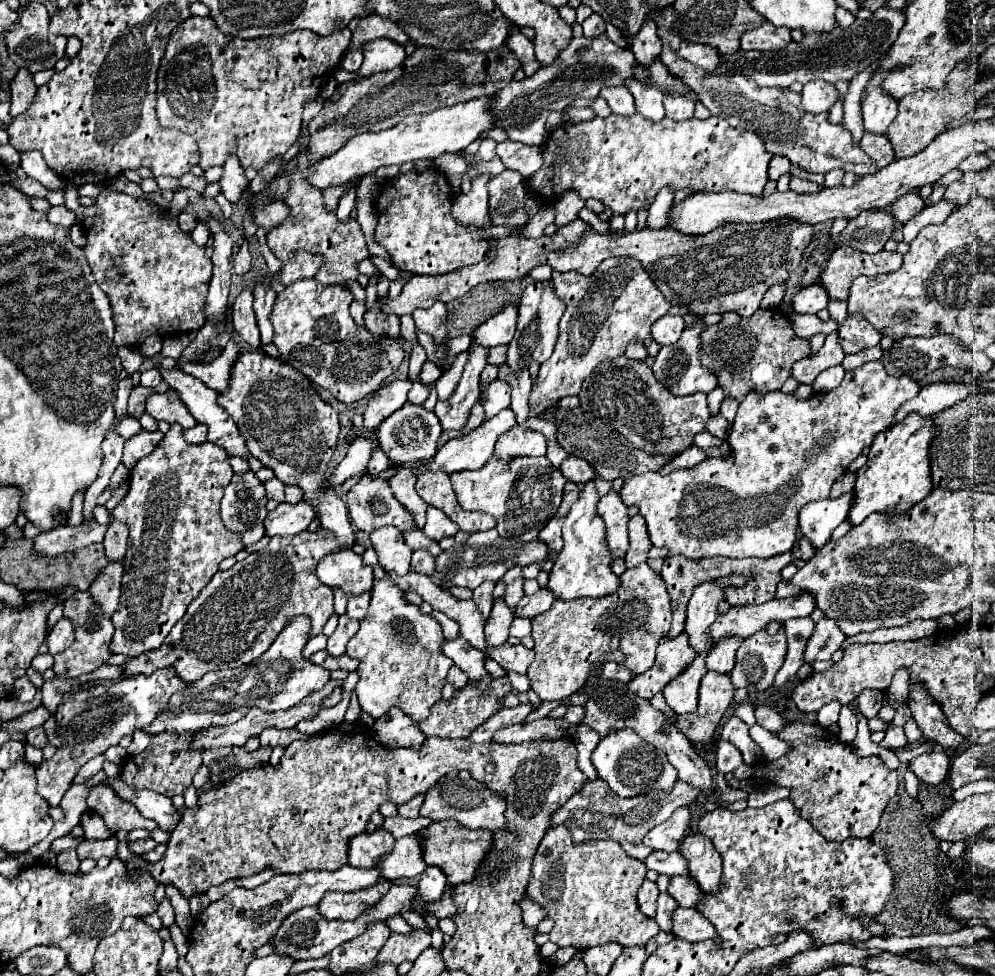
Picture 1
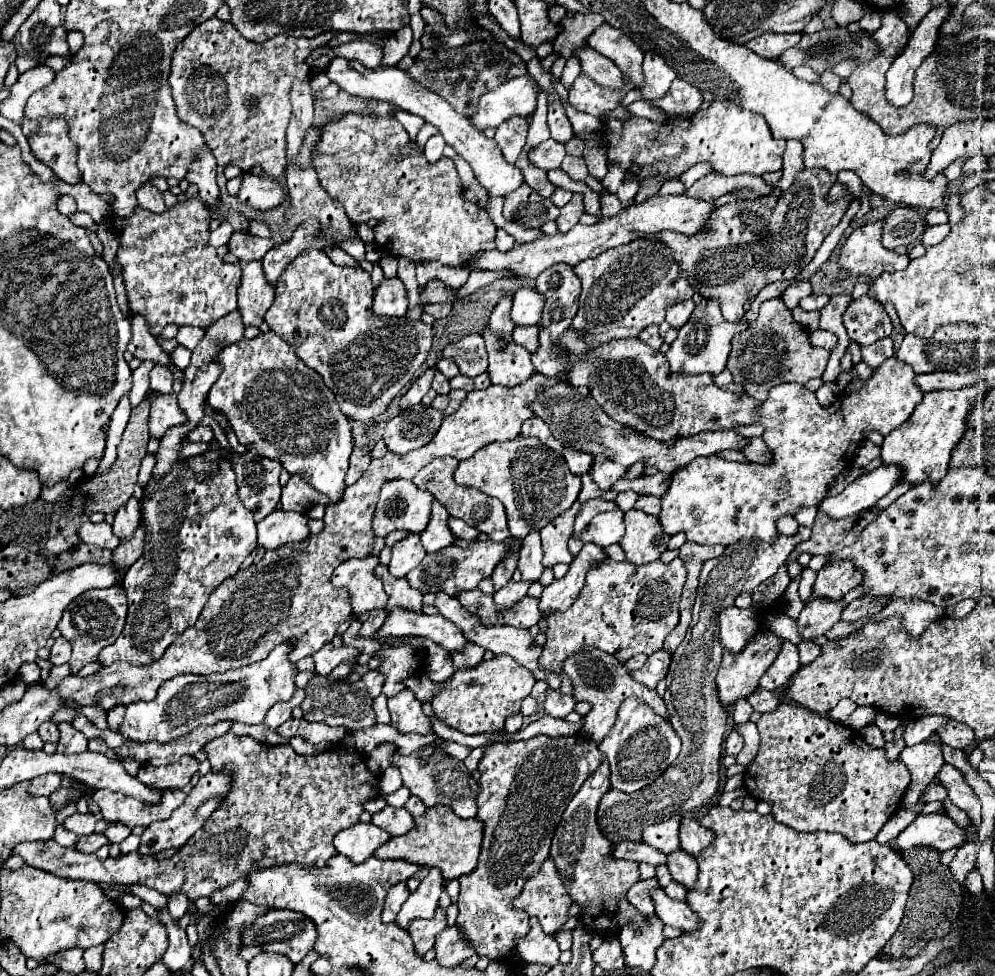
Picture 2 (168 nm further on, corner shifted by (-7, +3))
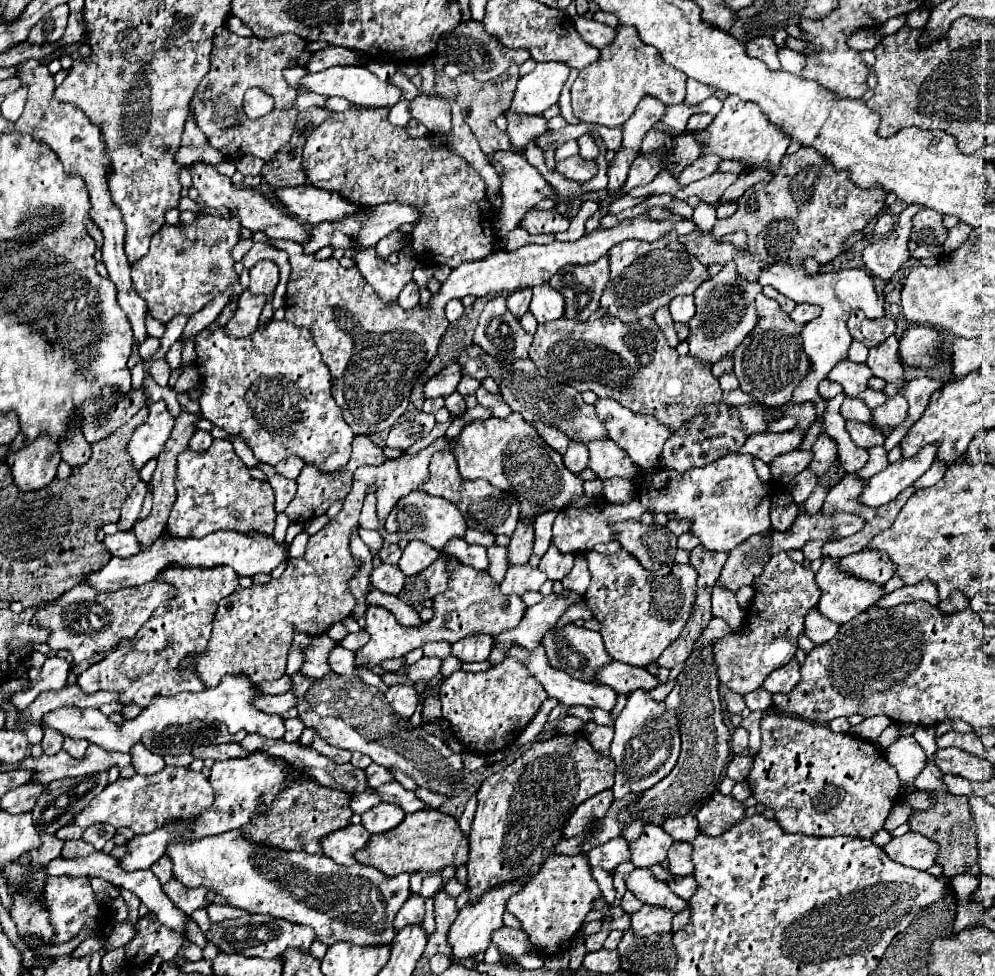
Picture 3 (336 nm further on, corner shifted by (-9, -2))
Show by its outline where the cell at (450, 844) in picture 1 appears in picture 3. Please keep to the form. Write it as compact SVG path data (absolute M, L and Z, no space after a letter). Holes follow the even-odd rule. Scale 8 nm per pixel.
M423 809L405 815L403 825L397 825L391 833L371 835L371 843L367 843L367 849L359 849L359 853L355 853L355 859L359 863L375 867L387 877L395 877L401 871L433 873L433 871L441 871L447 865L459 867L461 863L467 863L467 857L469 857L469 841L461 833L457 821L435 809Z

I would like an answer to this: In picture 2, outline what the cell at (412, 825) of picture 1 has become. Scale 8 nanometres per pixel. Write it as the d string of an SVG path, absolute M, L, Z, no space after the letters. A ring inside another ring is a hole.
M385 806L379 814L373 814L371 822L389 832L391 836L401 836L409 832L415 824L413 816L405 808L391 808L391 806Z

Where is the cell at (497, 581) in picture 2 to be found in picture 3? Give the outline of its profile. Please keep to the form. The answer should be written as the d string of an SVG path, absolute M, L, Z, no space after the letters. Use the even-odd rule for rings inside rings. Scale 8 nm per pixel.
M519 521L509 543L509 565L527 563L533 553L533 541L535 541L535 523Z

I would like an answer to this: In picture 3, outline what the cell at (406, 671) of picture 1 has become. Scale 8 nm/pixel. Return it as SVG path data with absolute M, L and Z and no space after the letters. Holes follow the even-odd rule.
M381 563L381 565L373 567L369 579L371 579L371 585L375 585L379 591L389 593L389 595L399 595L399 591L403 589L405 575L401 573L399 565Z

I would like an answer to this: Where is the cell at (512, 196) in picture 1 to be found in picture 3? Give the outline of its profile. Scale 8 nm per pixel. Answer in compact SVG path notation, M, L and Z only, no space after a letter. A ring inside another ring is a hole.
M531 209L523 217L521 227L527 229L531 235L537 235L537 233L553 233L555 235L559 231L567 231L569 229L569 219L559 215L555 209L549 209L549 211Z

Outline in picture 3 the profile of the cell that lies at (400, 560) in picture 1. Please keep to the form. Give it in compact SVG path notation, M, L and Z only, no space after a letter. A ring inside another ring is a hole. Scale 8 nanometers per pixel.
M411 541L403 549L403 557L399 559L399 567L405 575L417 575L419 571L427 569L437 557L439 557L439 551L431 549L429 545L423 545L421 541Z

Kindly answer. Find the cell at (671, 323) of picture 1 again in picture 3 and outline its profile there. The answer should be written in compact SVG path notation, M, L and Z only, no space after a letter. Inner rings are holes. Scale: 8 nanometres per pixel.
M693 295L687 297L675 297L669 305L671 309L671 317L675 323L687 323L693 315L695 315L695 301Z

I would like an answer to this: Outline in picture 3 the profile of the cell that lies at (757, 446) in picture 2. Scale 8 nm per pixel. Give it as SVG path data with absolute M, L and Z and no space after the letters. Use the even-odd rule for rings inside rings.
M793 451L793 453L785 453L779 455L777 461L771 467L771 475L775 481L779 483L791 483L791 479L801 473L803 469L807 469L807 465L811 463L811 451Z

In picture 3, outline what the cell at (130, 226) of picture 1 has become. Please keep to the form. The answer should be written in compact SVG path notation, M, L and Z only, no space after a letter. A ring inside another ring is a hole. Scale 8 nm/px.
M235 213L231 219L219 215L197 215L191 225L163 225L163 229L153 237L149 253L139 259L133 267L133 287L147 301L149 313L167 323L175 315L195 315L203 309L215 295L233 289L233 299L237 299L243 289L233 269L235 261L231 249L241 239L241 225Z

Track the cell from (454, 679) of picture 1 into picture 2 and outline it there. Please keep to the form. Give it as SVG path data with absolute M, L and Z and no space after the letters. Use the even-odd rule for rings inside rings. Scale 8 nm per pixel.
M469 644L469 648L465 648L463 652L453 652L451 660L453 660L453 668L455 670L465 670L465 668L475 668L483 662L483 648L477 644Z

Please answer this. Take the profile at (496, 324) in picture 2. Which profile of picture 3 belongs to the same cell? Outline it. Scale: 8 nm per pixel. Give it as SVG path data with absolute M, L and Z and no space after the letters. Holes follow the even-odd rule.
M519 289L507 297L507 307L515 317L523 317L527 313L529 303L531 303L531 289Z

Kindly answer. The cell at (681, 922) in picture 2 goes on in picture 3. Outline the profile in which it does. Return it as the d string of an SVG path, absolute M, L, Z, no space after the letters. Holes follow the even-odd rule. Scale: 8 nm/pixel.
M633 869L625 877L627 891L631 891L639 901L655 905L655 907L669 907L675 913L679 913L685 907L685 901L681 897L675 897L667 883L657 881L653 871L649 869Z

